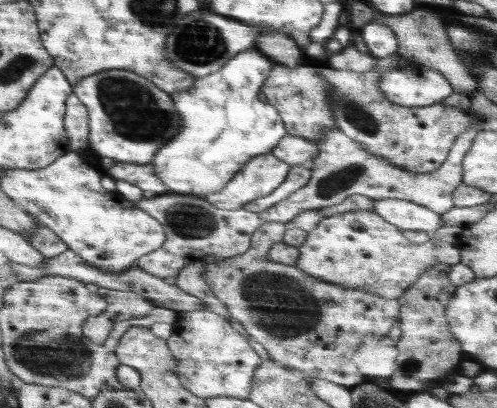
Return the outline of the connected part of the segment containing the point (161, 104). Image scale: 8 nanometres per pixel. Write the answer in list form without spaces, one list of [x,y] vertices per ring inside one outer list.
[[[109,69],[86,76],[77,82],[73,94],[88,108],[89,148],[99,158],[106,156],[119,163],[147,164],[181,127],[181,116],[173,106],[171,95],[127,69]]]

